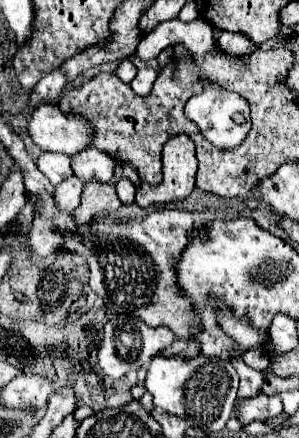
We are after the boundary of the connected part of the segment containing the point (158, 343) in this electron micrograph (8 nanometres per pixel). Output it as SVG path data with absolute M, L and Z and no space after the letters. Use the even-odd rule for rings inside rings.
M140 320L134 324L134 328L140 332L140 338L142 338L142 346L140 346L140 354L138 358L134 360L132 368L136 366L144 366L150 358L154 358L160 350L164 350L166 346L170 346L176 336L170 332L170 328L164 328L164 326L158 326L158 328L150 328L146 324L142 324Z

